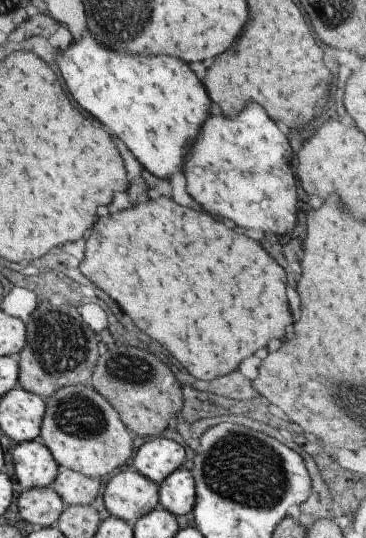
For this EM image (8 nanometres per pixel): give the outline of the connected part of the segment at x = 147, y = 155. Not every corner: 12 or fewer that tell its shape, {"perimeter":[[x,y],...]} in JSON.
{"perimeter":[[89,30],[56,61],[73,100],[157,178],[181,172],[211,112],[169,56]]}

